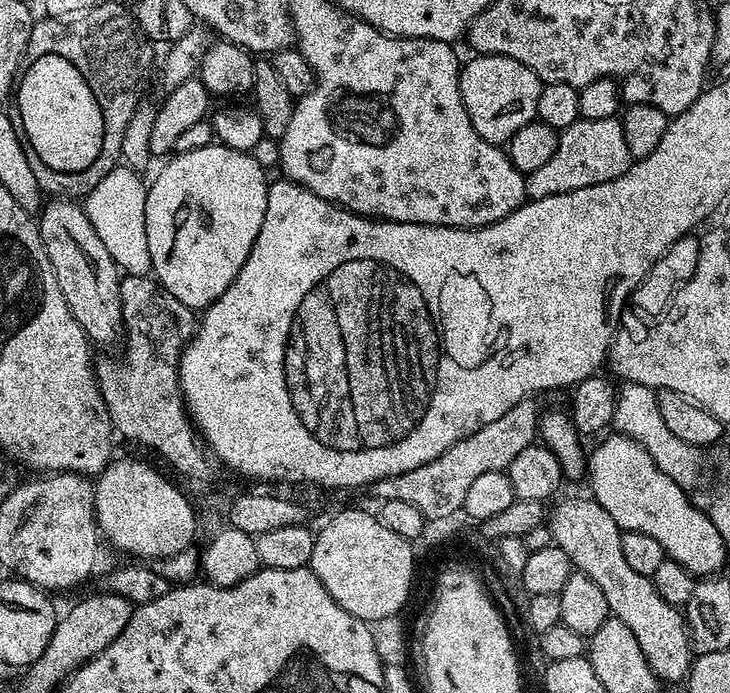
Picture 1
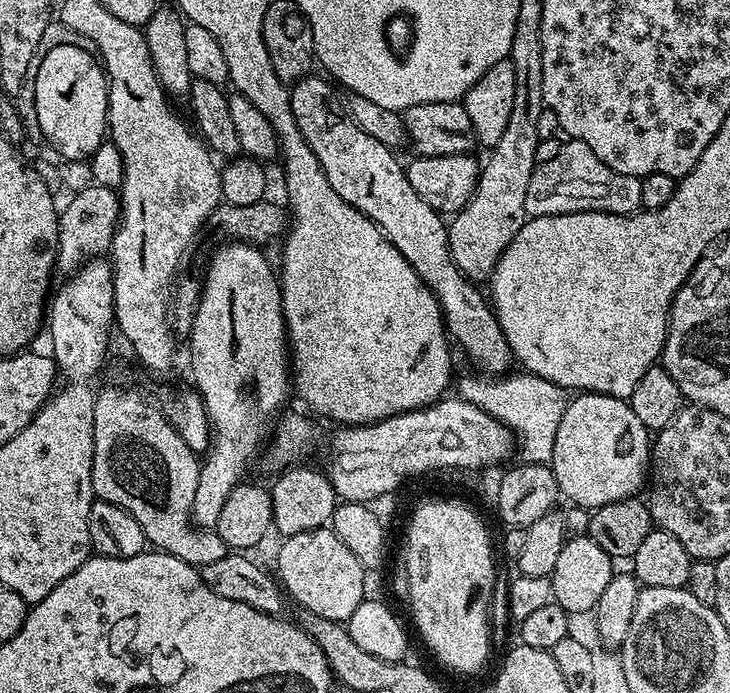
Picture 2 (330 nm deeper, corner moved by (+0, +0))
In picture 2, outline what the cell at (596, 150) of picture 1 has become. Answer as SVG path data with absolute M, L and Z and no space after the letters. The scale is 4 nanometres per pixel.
M569 139L561 143L558 154L550 158L550 162L542 162L536 165L530 178L530 186L526 186L526 214L533 216L557 216L558 214L570 214L571 212L609 212L615 216L631 216L640 208L642 198L641 177L630 174L618 174L586 146L586 142Z

